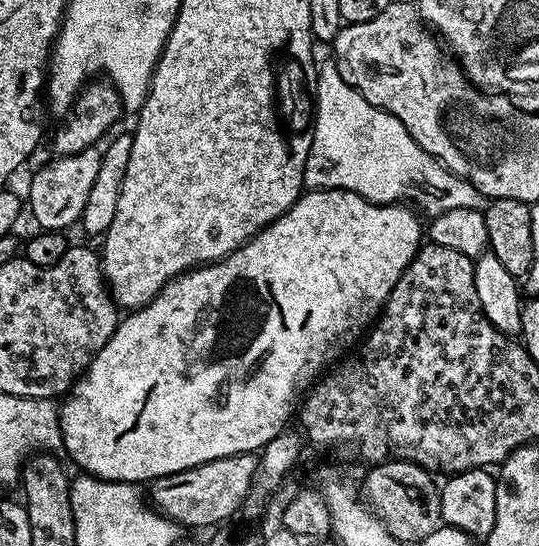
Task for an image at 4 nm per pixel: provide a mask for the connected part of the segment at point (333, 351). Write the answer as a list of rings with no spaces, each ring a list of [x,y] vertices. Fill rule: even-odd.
[[[310,190],[302,193],[291,209],[263,227],[250,242],[245,242],[238,250],[217,262],[186,270],[170,280],[146,306],[126,313],[118,321],[111,340],[103,344],[101,351],[73,383],[72,390],[59,406],[61,445],[64,452],[69,453],[70,460],[78,466],[76,469],[108,482],[149,484],[158,478],[166,478],[223,456],[252,454],[275,440],[275,436],[279,436],[279,432],[290,425],[289,417],[292,414],[294,417],[299,402],[297,389],[301,382],[305,388],[312,387],[318,375],[332,367],[350,349],[348,346],[353,341],[356,343],[376,323],[385,309],[385,301],[389,299],[389,293],[395,288],[399,276],[403,276],[423,245],[423,222],[421,226],[416,213],[416,209],[405,204],[377,206],[363,196],[346,190]]]

